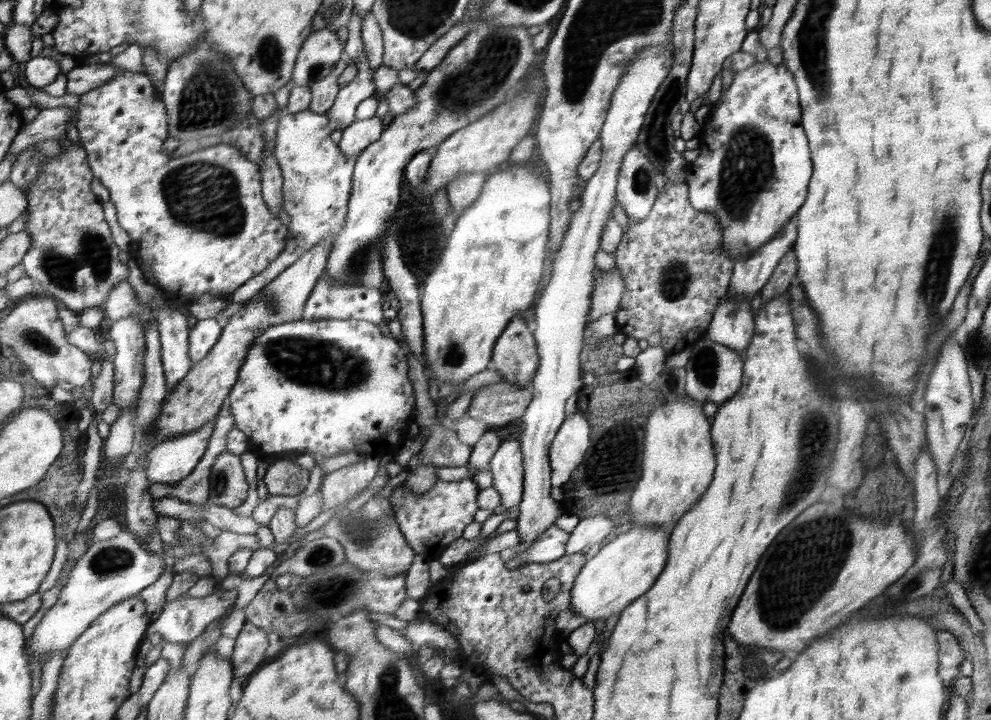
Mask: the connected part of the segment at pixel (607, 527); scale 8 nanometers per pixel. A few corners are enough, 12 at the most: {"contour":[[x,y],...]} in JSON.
{"contour":[[609,516],[579,520],[565,555],[580,552],[613,535]]}

